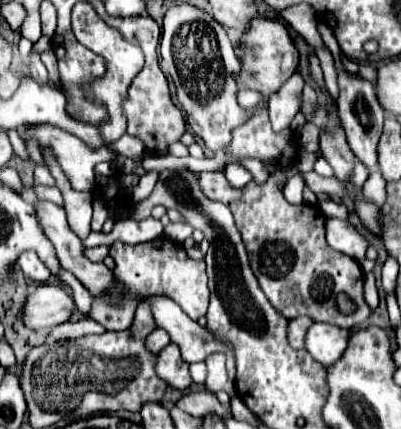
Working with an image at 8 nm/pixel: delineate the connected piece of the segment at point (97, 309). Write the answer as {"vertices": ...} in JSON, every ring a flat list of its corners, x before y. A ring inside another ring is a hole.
{"vertices":[[95,299,91,309,91,319,101,323,107,331,125,331,133,321,135,307,137,307,135,299,129,299,123,307,109,307,105,301]]}

